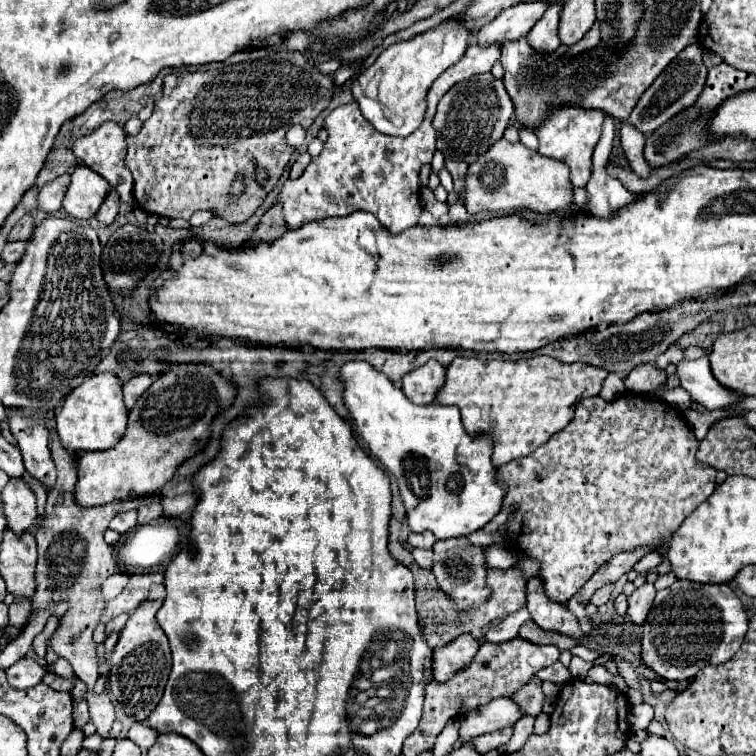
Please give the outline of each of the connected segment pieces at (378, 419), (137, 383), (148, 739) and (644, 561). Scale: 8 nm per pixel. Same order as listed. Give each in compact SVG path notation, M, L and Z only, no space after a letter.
M349 362L341 368L341 380L345 384L345 404L355 420L355 430L359 438L365 440L369 452L375 460L387 468L387 472L397 480L405 508L407 524L411 532L433 532L437 538L469 536L481 530L493 516L499 514L507 488L497 484L497 468L491 464L493 440L489 436L469 436L461 422L461 412L457 406L429 404L419 406L411 402L403 390L393 384L385 374L371 368L365 362Z
M141 374L131 378L129 382L123 384L123 394L125 394L125 404L131 410L135 406L135 402L141 398L141 394L153 384L153 378L149 374Z
M135 722L135 724L131 726L129 734L127 734L127 738L133 740L133 742L143 750L143 752L147 752L147 750L155 744L157 736L159 736L159 732L155 732L153 728L147 728L147 726L139 724L139 722Z
M651 552L651 554L645 554L635 566L633 566L633 570L635 572L639 572L639 574L645 574L645 572L649 572L651 568L655 568L657 564L661 564L661 560L663 560L663 556L661 554L657 554L657 552Z

